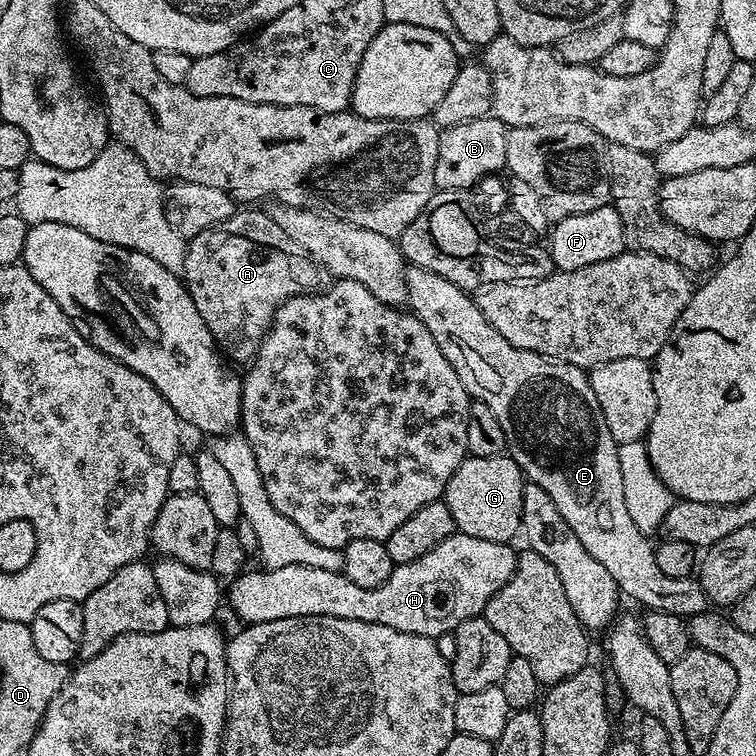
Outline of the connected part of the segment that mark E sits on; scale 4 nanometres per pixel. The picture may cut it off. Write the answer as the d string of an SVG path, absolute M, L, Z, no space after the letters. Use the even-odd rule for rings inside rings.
M412 266L405 271L404 281L408 291L407 307L412 315L422 322L422 326L426 326L426 330L430 330L434 342L438 342L438 350L446 354L446 362L450 362L450 366L454 366L454 374L462 378L462 386L469 397L490 406L494 418L498 418L498 426L502 426L502 434L506 434L507 455L518 462L527 483L542 486L542 490L550 494L550 502L558 506L558 514L562 514L566 526L574 530L578 542L586 546L590 558L598 561L609 572L610 578L614 578L621 593L650 612L662 610L662 614L687 618L709 611L710 601L699 579L692 576L670 578L670 574L664 573L658 566L653 541L648 541L651 539L646 533L634 526L634 518L626 506L620 445L616 443L614 434L610 434L606 418L602 418L602 406L598 406L598 398L594 398L589 373L573 364L550 360L547 356L506 342L506 338L502 338L502 334L486 322L486 314L478 310L475 299L465 289L442 278L442 274Z

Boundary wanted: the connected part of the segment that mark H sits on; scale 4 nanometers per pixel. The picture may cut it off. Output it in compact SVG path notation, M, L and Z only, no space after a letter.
M455 531L450 538L446 538L446 542L438 542L438 546L434 546L434 550L430 550L430 554L422 554L422 558L414 558L414 562L406 562L393 567L390 578L386 578L386 582L382 582L382 586L377 588L367 588L366 586L354 586L354 582L350 582L344 576L343 571L330 572L328 570L318 570L310 566L282 566L281 568L264 568L260 572L245 571L243 574L235 577L231 581L232 589L227 589L226 600L232 603L232 608L236 611L236 616L245 625L261 624L262 622L274 622L278 618L298 618L299 616L333 616L334 618L350 618L358 622L370 622L371 624L381 624L382 626L390 626L394 630L402 630L406 634L418 634L419 636L430 636L433 638L447 637L449 634L455 633L456 627L462 622L466 622L470 618L481 615L486 606L486 602L490 602L490 598L494 598L494 594L498 594L498 590L502 590L502 586L506 586L506 582L510 582L510 578L516 569L517 549L512 549L511 543L499 544L498 542L486 542L486 538L474 538L465 532Z

